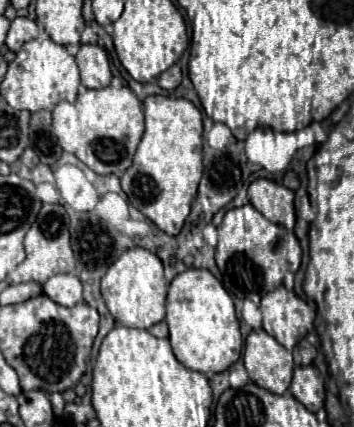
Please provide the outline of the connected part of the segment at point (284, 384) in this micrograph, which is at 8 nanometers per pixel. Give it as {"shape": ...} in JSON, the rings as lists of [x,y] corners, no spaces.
{"shape":[[[262,328],[252,330],[244,346],[244,364],[250,380],[274,394],[284,394],[290,388],[294,362],[292,352],[278,344]]]}

